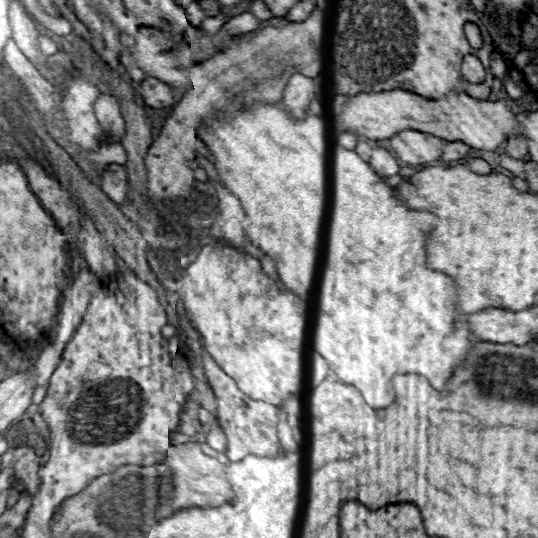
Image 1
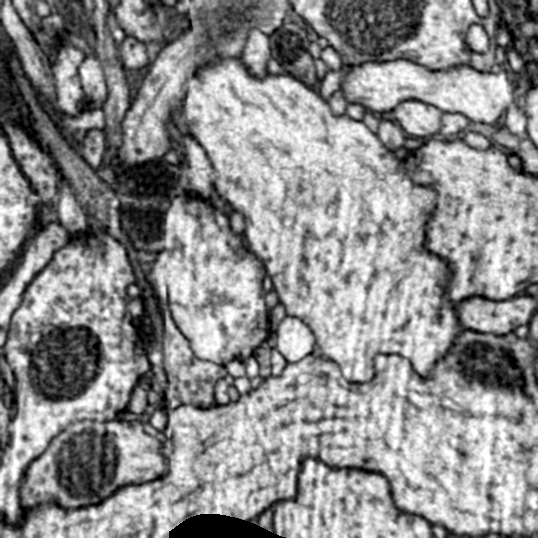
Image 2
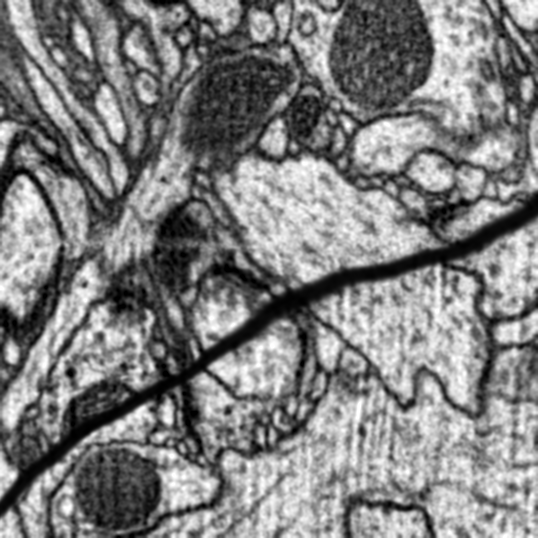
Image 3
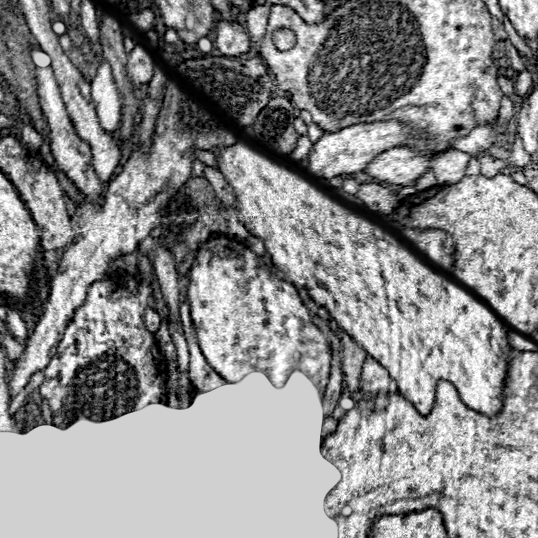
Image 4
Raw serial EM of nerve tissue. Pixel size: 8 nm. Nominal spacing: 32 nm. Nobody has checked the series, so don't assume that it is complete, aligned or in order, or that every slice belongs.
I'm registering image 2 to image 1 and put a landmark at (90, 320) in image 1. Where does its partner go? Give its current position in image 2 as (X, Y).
(53, 265)

